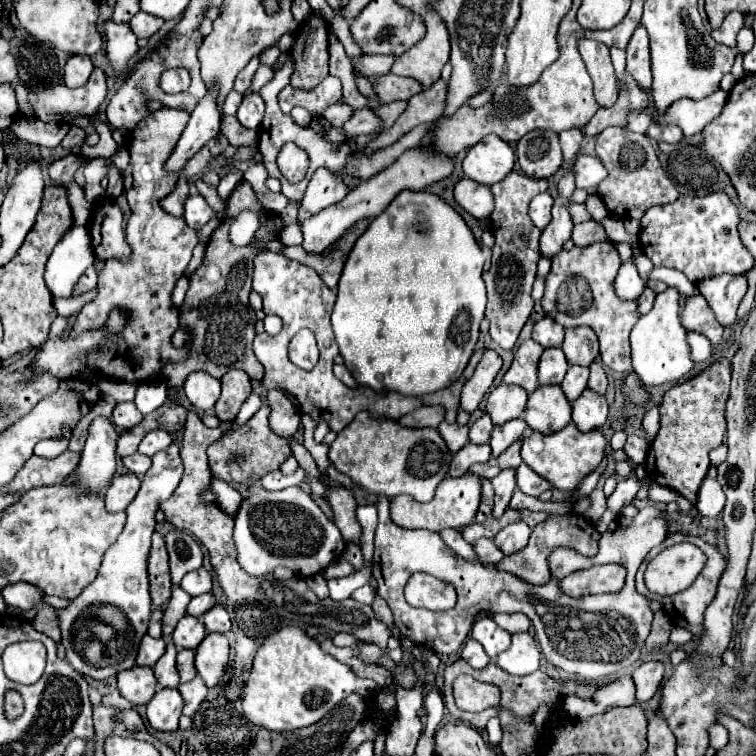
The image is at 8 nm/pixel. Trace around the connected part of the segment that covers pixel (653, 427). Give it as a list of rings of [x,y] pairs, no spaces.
[[[653,406],[653,408],[649,408],[645,412],[645,416],[643,416],[643,428],[651,436],[657,434],[657,430],[659,430],[659,408],[657,406]]]

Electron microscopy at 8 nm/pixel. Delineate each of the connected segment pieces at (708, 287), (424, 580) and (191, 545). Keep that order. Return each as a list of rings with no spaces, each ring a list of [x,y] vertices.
[[[713,276],[701,280],[699,292],[707,298],[721,326],[729,326],[737,320],[737,306],[747,292],[747,280],[743,276]]]
[[[417,572],[409,578],[404,596],[411,606],[427,610],[451,610],[457,600],[455,588],[451,584],[423,572]]]
[[[173,530],[165,536],[167,550],[169,550],[169,564],[171,564],[171,584],[179,586],[181,578],[203,566],[203,552],[197,540],[183,532],[183,530]]]

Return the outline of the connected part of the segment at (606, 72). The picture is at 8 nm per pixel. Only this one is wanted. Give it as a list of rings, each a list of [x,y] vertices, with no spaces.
[[[583,38],[577,44],[579,54],[595,84],[595,98],[601,106],[613,106],[617,100],[617,78],[609,58],[609,48],[597,40]]]

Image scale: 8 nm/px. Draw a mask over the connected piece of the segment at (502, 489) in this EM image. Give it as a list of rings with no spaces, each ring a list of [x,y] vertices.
[[[507,468],[507,470],[499,472],[499,476],[495,476],[491,480],[491,484],[495,488],[493,516],[499,518],[507,510],[507,504],[511,500],[511,494],[513,494],[513,488],[515,488],[515,470],[513,468]]]

